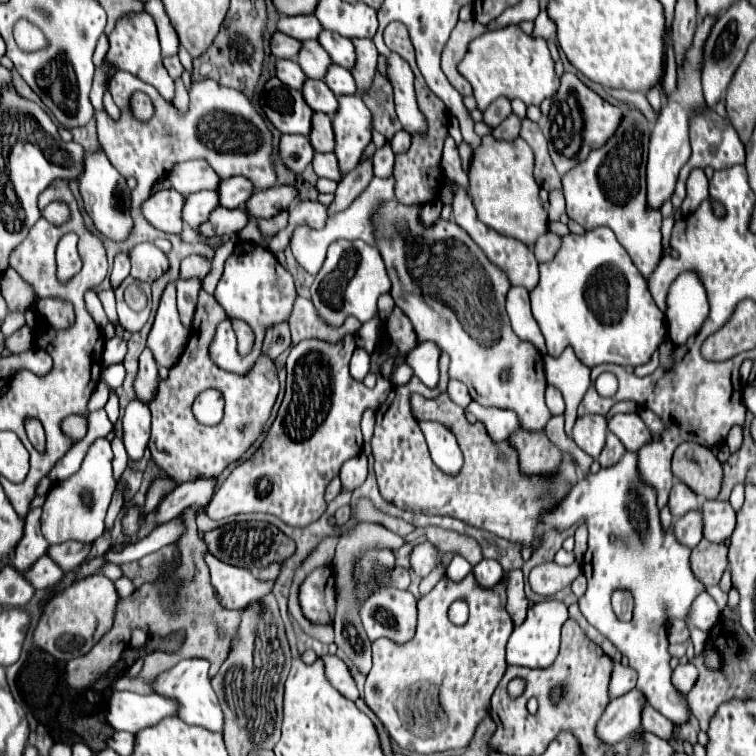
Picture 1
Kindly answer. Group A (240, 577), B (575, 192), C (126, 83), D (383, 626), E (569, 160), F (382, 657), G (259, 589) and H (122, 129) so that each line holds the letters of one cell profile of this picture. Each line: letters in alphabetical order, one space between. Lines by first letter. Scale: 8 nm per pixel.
A G
B
C H
D
E
F

